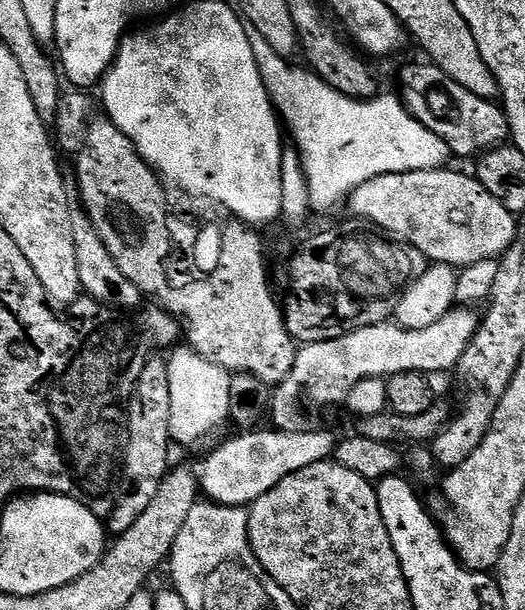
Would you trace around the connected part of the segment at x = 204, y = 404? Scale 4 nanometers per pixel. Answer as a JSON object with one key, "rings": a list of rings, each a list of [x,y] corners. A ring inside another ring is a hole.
{"rings":[[[182,348],[166,359],[169,372],[169,428],[172,443],[191,446],[207,438],[230,419],[230,380],[225,368],[205,360],[190,348]]]}

